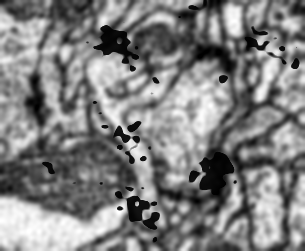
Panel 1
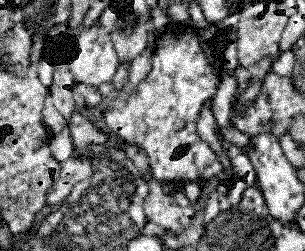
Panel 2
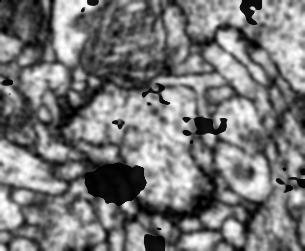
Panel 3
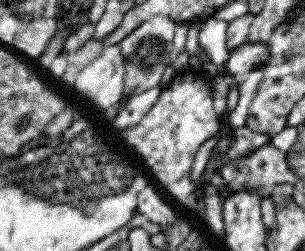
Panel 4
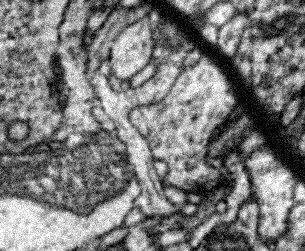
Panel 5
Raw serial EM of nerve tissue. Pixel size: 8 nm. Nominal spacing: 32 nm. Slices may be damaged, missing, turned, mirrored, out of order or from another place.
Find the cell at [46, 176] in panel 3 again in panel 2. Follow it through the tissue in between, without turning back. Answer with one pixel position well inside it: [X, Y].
[285, 195]

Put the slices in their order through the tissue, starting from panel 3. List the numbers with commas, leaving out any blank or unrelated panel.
3, 2, 4, 1, 5

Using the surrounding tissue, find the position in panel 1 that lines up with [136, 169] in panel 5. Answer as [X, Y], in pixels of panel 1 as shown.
[133, 172]

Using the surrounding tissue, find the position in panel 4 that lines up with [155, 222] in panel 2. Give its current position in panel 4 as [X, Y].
[147, 217]

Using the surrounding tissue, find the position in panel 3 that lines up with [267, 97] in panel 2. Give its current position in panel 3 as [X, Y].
[91, 218]

